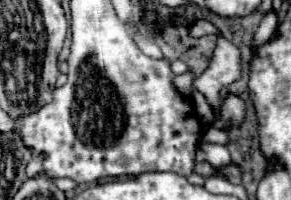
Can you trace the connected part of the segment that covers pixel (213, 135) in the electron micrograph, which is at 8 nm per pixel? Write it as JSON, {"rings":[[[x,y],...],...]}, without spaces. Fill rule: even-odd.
{"rings":[[[209,126],[209,128],[203,132],[203,140],[215,142],[215,144],[229,144],[227,132],[225,132],[225,130],[219,130],[219,128],[213,128],[213,126]]]}

